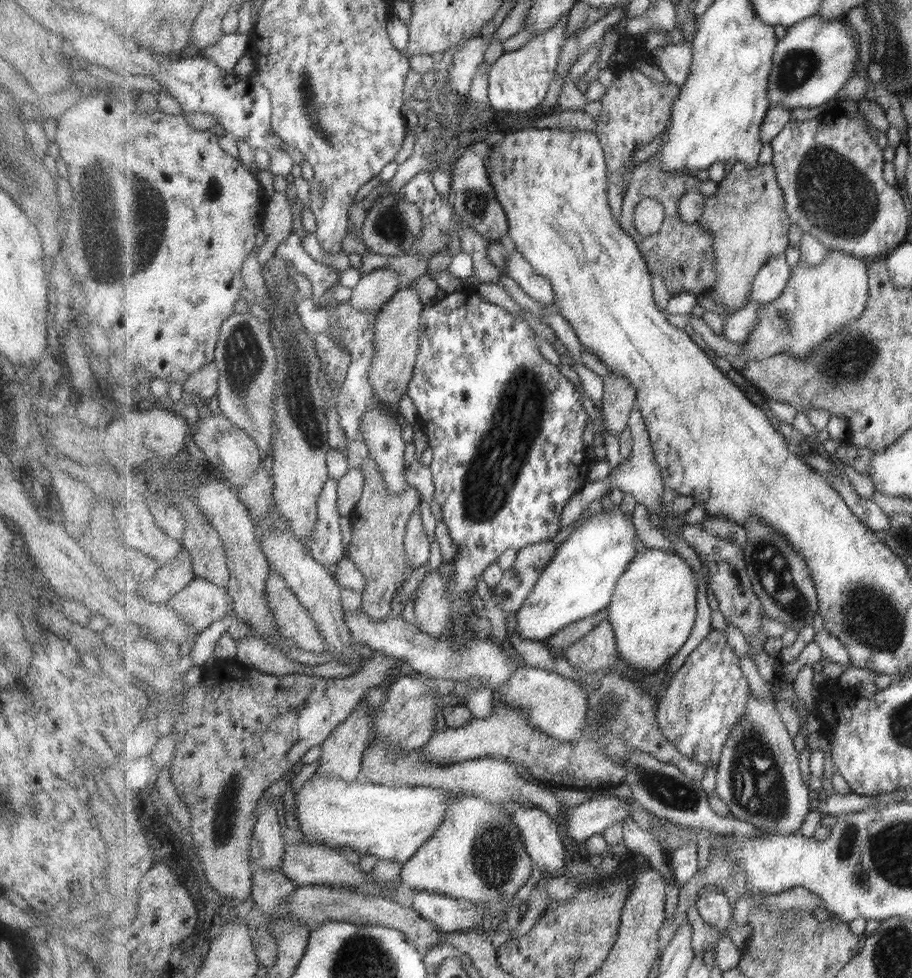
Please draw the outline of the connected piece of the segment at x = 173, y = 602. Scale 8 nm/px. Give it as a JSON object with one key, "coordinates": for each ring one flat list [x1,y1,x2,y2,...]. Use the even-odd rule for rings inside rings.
{"coordinates":[[195,578,179,594,169,598,165,604,169,604,176,612,179,612,185,622,191,623,193,627,203,631,209,628,213,622,225,617,226,615,235,616,233,596,229,594,227,587,221,587,205,579]]}

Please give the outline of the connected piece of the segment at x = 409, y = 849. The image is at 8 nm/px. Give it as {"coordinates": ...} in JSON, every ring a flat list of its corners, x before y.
{"coordinates":[[315,774,307,779,294,794,299,826,304,835,311,841,311,846,335,847,347,846,360,854,371,854,379,859,398,862,405,865,415,857,419,850,438,832,440,825,447,819,450,805,467,797,465,791,447,791,443,787,423,787,399,785,395,787,378,785,369,780,360,779,347,782,333,776]]}

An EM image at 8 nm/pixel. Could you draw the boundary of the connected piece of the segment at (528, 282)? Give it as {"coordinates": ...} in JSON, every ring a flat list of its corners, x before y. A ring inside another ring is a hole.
{"coordinates":[[515,249,511,250,509,253,509,259,507,259,507,272,513,280,517,280,521,285,521,288,532,296,537,302,543,306,555,304,557,297,554,294,554,288,549,280,545,276,541,276,535,268,534,265]]}

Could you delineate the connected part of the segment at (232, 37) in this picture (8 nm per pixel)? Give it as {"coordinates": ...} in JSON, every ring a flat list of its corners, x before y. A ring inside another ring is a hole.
{"coordinates":[[239,32,223,34,219,36,219,42,207,46,202,55,213,59,221,69,227,72,234,72,237,63,243,56,249,54,249,35,240,34]]}

